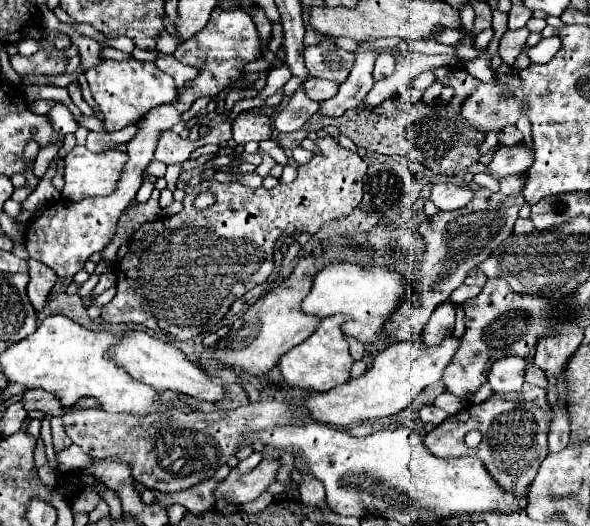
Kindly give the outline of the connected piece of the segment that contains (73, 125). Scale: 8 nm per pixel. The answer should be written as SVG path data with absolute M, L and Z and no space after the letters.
M55 104L53 110L49 112L49 118L51 118L53 128L57 132L61 132L61 134L75 134L77 128L79 128L77 122L75 122L75 118L73 118L73 114L63 104Z

